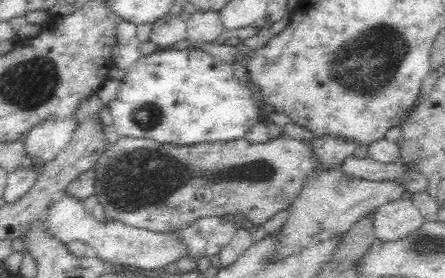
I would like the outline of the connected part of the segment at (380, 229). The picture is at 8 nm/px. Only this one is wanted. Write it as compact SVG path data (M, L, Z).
M396 198L375 209L372 213L374 235L384 241L392 241L418 229L425 217L412 204L412 200Z

